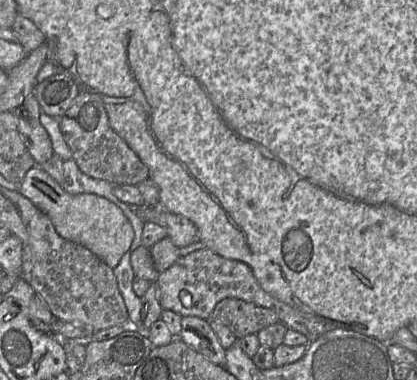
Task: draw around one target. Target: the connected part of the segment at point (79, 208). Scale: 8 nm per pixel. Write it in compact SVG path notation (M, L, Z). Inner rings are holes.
M37 165L26 173L18 190L50 218L62 238L83 245L110 268L115 268L130 248L134 237L132 224L108 199L95 194L69 194Z

